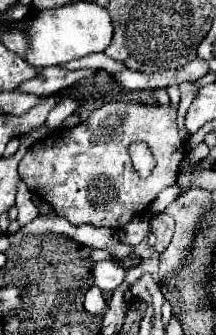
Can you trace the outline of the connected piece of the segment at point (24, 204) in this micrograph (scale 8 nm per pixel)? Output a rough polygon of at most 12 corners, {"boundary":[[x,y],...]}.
{"boundary":[[18,183],[16,207],[20,227],[38,217],[30,189]]}

